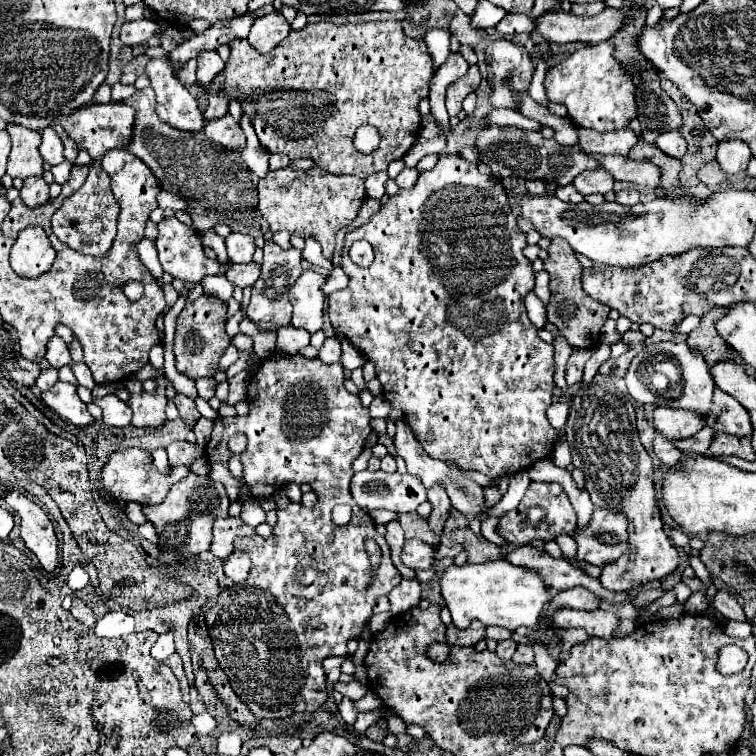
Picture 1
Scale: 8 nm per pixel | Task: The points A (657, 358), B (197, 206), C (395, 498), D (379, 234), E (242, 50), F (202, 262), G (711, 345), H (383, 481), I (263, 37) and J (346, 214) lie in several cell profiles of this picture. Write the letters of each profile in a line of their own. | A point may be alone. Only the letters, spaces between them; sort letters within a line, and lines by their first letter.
A
B
C H
D
E
F
G
I
J

